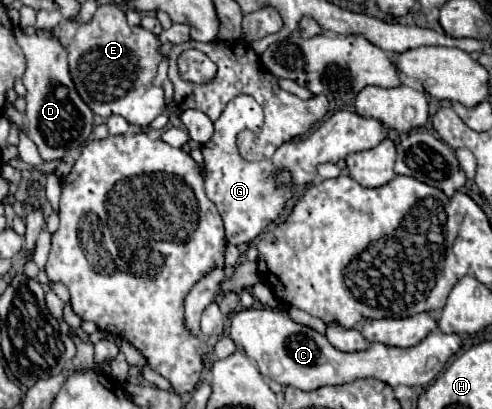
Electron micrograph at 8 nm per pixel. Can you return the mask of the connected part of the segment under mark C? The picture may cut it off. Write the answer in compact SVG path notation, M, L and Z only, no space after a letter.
M250 308L236 312L230 324L230 338L246 352L250 360L256 362L264 378L306 392L318 390L322 386L350 384L360 378L376 378L390 386L428 386L444 368L448 358L460 348L460 336L434 330L412 348L396 348L372 342L366 350L342 352L336 350L324 334L294 322L288 312L278 308Z

